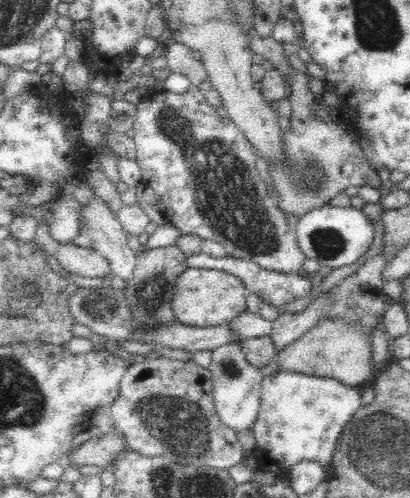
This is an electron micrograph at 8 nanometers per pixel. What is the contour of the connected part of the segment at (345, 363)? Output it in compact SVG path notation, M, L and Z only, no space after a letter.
M322 318L314 328L284 347L277 354L277 363L284 371L333 378L344 385L359 387L372 372L371 338L342 319Z

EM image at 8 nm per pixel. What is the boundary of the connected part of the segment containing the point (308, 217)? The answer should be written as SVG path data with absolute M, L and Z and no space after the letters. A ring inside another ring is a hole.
M330 204L303 214L294 231L298 247L305 254L305 258L312 258L318 264L332 269L356 262L370 248L375 234L372 223L362 209L352 206L340 208Z

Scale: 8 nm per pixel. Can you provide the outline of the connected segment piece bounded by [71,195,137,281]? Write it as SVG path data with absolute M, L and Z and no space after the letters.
M96 195L87 205L82 205L81 214L84 229L71 243L78 247L98 250L110 263L111 271L114 272L116 276L120 276L124 281L130 280L137 263L137 253L134 253L134 251L130 249L127 238L128 234L123 229L116 215L112 213L110 207Z

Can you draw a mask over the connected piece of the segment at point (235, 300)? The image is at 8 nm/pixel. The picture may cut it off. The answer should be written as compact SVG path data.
M188 267L174 281L171 307L176 320L188 326L218 326L230 322L247 307L248 290L245 284L228 272Z

